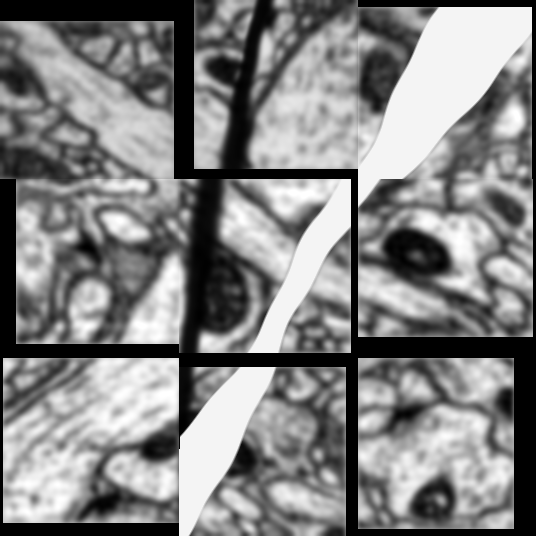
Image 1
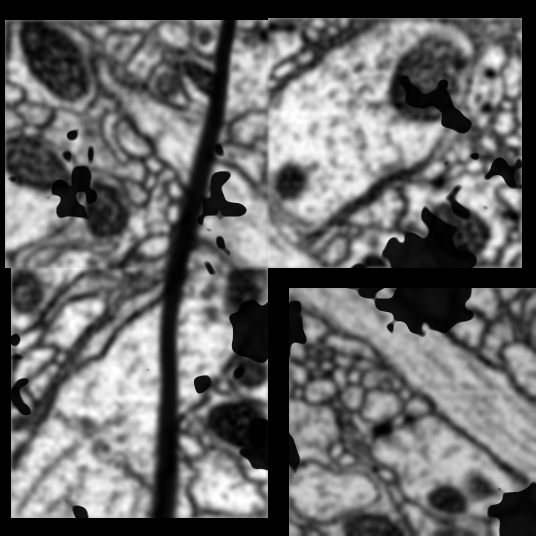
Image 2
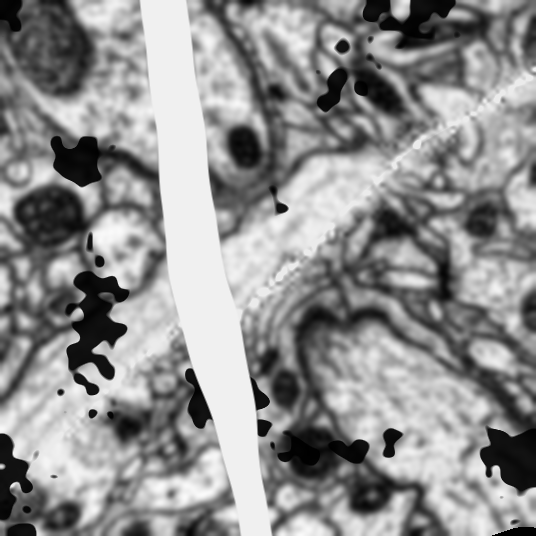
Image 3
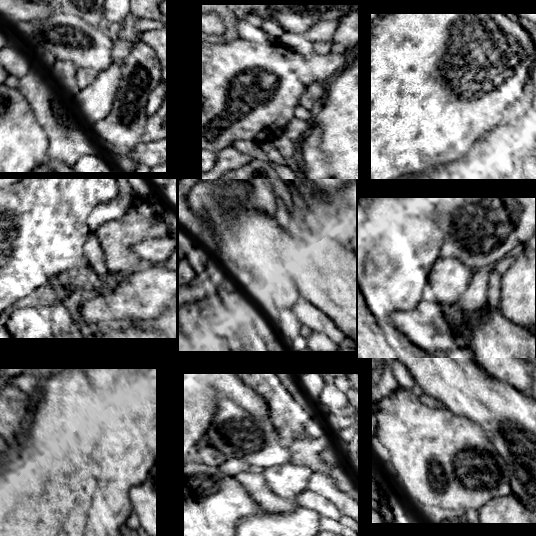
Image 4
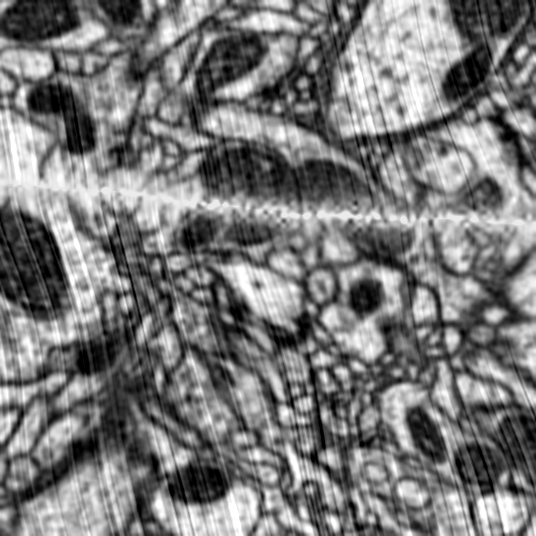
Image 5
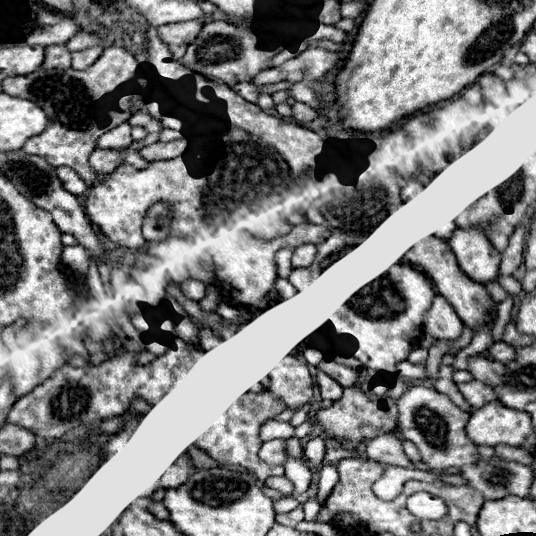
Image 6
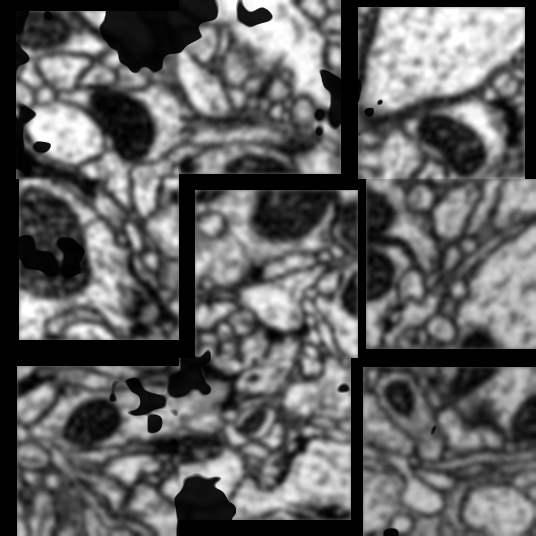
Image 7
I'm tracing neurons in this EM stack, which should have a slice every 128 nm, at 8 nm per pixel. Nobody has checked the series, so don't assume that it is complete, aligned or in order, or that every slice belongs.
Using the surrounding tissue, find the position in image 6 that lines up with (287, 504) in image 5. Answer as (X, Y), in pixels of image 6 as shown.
(299, 516)

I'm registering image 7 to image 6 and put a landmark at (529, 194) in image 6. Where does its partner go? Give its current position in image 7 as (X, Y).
(492, 178)

